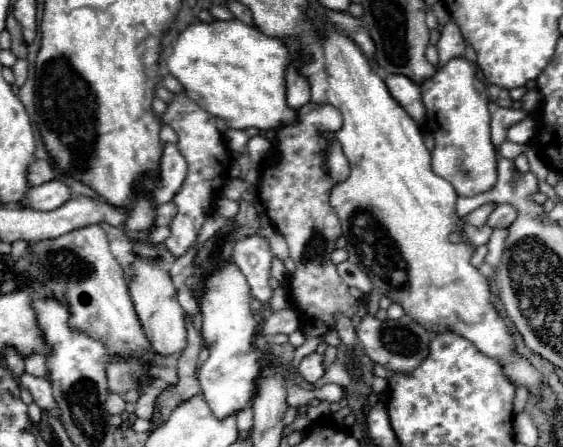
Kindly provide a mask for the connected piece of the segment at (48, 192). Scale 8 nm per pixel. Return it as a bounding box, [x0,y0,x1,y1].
[26,180,70,210]

